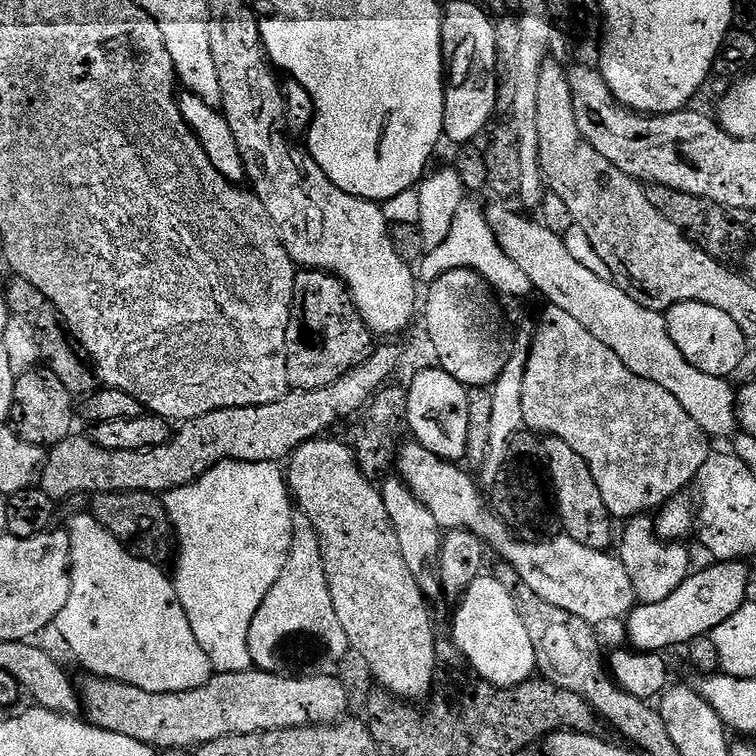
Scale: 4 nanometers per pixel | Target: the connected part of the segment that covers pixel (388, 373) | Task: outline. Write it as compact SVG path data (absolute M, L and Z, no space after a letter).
M392 342L373 347L372 354L338 382L318 390L289 390L278 402L245 408L223 408L185 420L162 446L146 450L106 450L87 435L67 436L47 453L39 487L51 500L63 502L67 496L83 492L151 492L163 494L186 486L223 460L280 462L298 446L323 437L327 428L347 416L355 417L368 401L397 375L401 349Z

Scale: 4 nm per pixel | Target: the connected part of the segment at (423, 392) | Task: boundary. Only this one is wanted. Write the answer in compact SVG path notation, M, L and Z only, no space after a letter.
M426 368L410 380L407 427L412 428L415 443L421 444L438 458L460 462L468 455L468 394L469 389L458 383L443 368Z

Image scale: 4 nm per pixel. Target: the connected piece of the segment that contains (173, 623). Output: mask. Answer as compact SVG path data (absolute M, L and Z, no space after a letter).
M90 514L76 516L66 525L66 531L70 538L72 547L72 585L70 586L70 598L66 598L66 606L62 610L58 621L60 636L68 643L68 648L72 651L72 656L85 669L85 673L94 676L105 676L107 680L117 680L130 686L138 686L138 690L146 690L154 694L166 694L167 692L185 692L194 690L202 686L214 674L214 669L210 658L198 646L198 638L194 638L194 630L190 630L190 622L186 618L186 610L182 610L182 602L178 602L175 583L164 573L163 567L151 564L148 560L141 560L138 556L133 556L131 551L121 541L113 538L101 524Z

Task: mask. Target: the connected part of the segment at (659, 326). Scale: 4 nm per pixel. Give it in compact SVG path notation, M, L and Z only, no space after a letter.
M488 208L489 226L497 238L498 246L509 256L510 261L522 268L532 283L533 289L548 299L547 303L558 310L566 310L581 326L586 326L602 346L610 346L618 358L634 374L662 386L702 426L709 438L731 437L737 431L737 389L728 385L723 376L702 374L674 346L668 333L667 319L646 306L638 306L628 292L622 291L612 280L603 281L593 271L582 266L567 249L565 237L551 232L544 224L535 224L508 208Z

